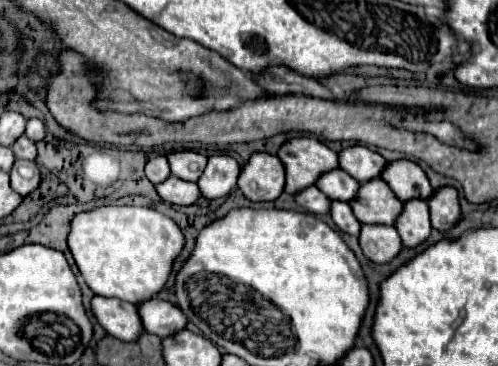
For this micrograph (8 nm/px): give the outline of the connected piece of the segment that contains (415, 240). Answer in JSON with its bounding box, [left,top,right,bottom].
[394,199,432,247]

